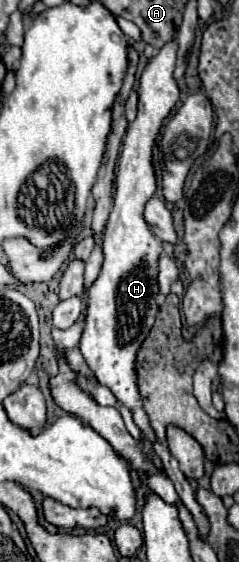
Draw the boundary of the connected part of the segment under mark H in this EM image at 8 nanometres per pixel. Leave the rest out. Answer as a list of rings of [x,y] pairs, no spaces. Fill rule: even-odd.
[[[176,42],[158,50],[158,54],[148,62],[140,78],[140,100],[138,100],[138,116],[128,124],[124,148],[118,158],[116,172],[116,194],[114,206],[110,210],[104,234],[102,234],[102,270],[100,276],[88,288],[88,308],[80,338],[80,352],[94,374],[94,380],[102,386],[108,386],[117,401],[132,412],[134,424],[140,428],[142,436],[152,444],[156,456],[160,458],[166,474],[170,476],[182,504],[194,518],[198,534],[206,540],[210,532],[210,522],[204,508],[198,504],[192,486],[186,476],[178,468],[178,460],[170,454],[170,450],[158,442],[148,416],[142,406],[142,398],[136,384],[136,356],[140,344],[146,340],[152,330],[158,314],[158,258],[162,256],[162,242],[152,234],[146,218],[144,206],[156,194],[156,174],[152,166],[152,146],[162,128],[164,118],[170,114],[174,104],[178,102],[178,86],[172,78],[174,62],[176,62]]]

